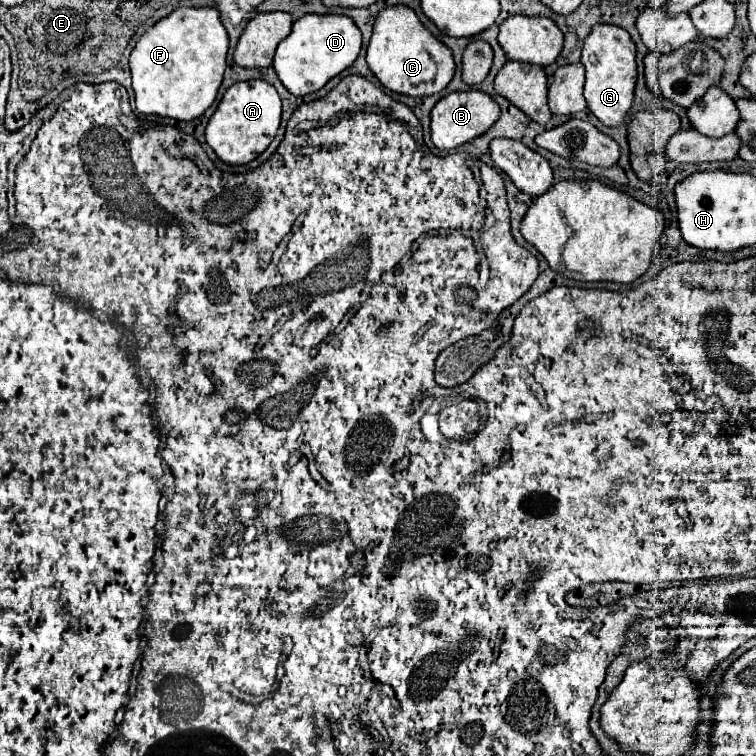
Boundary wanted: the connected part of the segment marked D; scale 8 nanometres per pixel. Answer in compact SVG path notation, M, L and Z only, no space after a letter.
M306 14L294 22L292 32L282 40L274 56L274 70L280 82L294 96L318 92L328 80L352 66L362 48L362 34L348 16Z

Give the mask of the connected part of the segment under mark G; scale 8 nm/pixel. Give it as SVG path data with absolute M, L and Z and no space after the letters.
M594 26L590 36L584 40L580 62L586 68L584 98L588 102L588 108L604 126L620 126L634 102L634 88L638 76L636 44L632 42L630 34L626 30L620 30L620 26Z

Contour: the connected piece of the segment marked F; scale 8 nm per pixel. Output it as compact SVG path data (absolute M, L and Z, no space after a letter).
M212 6L178 8L148 28L130 54L136 110L174 120L200 118L216 100L226 70L228 32Z

